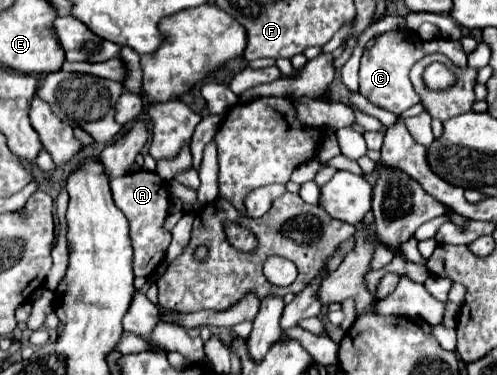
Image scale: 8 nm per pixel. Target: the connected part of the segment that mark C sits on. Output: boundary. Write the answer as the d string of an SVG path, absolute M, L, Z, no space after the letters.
M400 29L400 31L388 31L382 33L372 47L364 49L362 63L360 63L360 95L364 95L374 105L392 111L400 115L402 111L410 109L412 105L420 103L420 95L414 91L408 73L416 61L430 53L444 53L456 67L466 67L466 53L458 41L436 37L432 41L420 41L412 29Z

